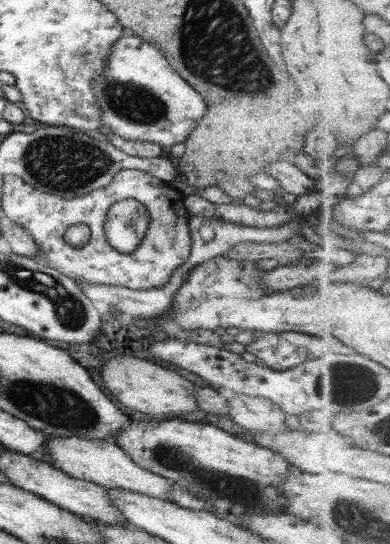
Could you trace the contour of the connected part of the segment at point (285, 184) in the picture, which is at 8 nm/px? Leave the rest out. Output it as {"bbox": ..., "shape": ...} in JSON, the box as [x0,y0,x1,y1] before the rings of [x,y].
{"bbox":[266,159,316,196],"shape":[[[280,159],[274,161],[266,167],[266,173],[271,174],[282,187],[282,191],[295,194],[296,196],[308,193],[310,188],[316,185],[316,180],[304,174],[297,164],[292,164],[290,160]]]}

